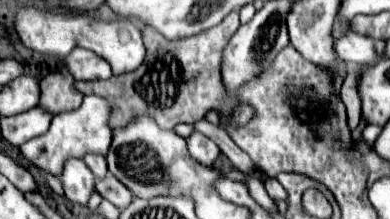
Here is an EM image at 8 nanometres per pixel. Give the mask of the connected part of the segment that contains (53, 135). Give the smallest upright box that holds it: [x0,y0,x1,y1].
[20,95,112,177]

